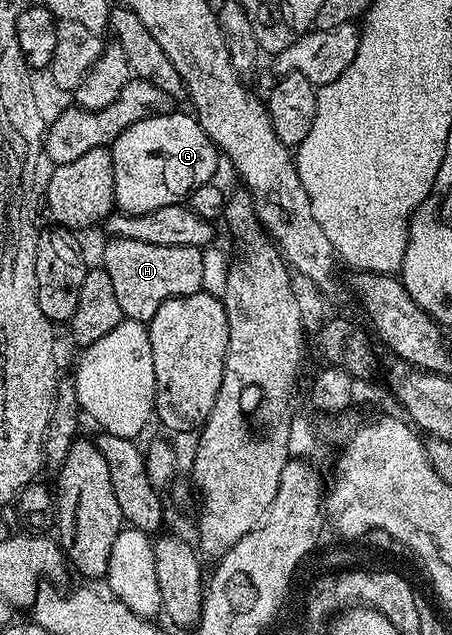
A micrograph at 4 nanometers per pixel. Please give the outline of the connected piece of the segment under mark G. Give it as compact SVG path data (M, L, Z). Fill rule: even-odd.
M180 109L173 110L170 115L155 115L142 121L134 121L130 129L126 129L111 145L114 171L115 206L129 215L150 213L154 209L162 209L166 205L184 203L194 189L213 182L216 175L216 158L218 152L211 137L202 129L195 114L183 115Z

